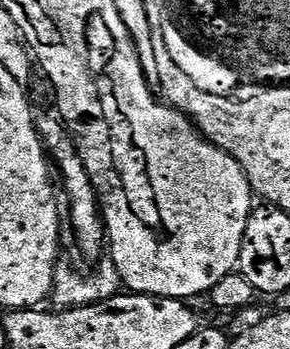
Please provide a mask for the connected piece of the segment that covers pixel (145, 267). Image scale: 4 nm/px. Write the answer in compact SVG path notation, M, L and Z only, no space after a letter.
M143 120L129 122L131 140L127 142L131 142L131 158L115 150L117 146L113 144L109 126L99 132L101 136L91 136L89 146L79 142L85 140L83 134L71 132L71 135L99 193L107 244L111 252L113 248L111 263L122 285L130 293L149 296L180 297L183 292L209 294L221 279L233 274L238 267L245 231L255 207L255 193L237 157L210 143L194 123L173 124L171 130L167 124L159 124L161 122L153 124Z

